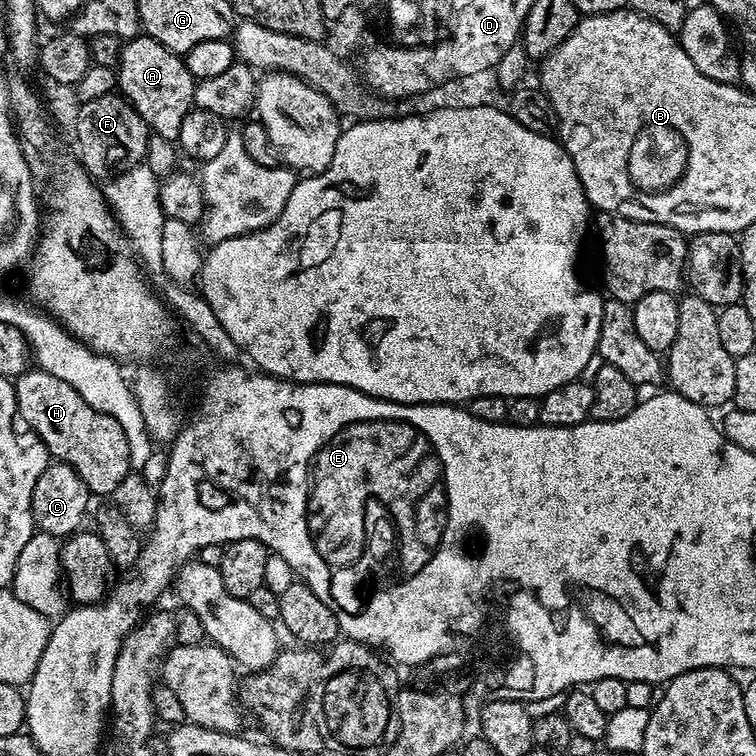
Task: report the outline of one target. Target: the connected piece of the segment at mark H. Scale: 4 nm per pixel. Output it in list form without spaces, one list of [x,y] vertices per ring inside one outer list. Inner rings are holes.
[[[26,371],[15,377],[14,387],[19,419],[32,427],[29,429],[46,446],[49,457],[70,465],[82,482],[86,482],[93,497],[111,497],[119,483],[133,471],[130,442],[126,442],[122,426],[118,426],[110,414],[102,414],[94,410],[94,406],[86,406],[82,394],[78,394],[74,386],[54,378],[54,374],[49,372]]]

